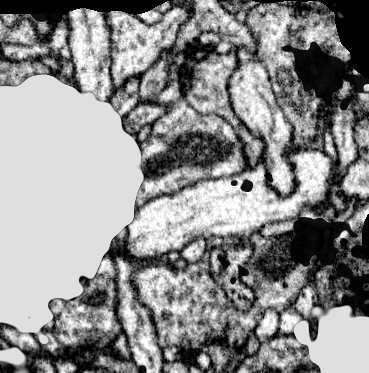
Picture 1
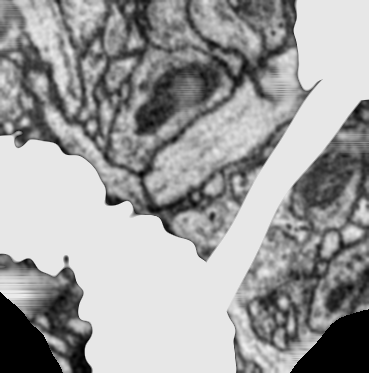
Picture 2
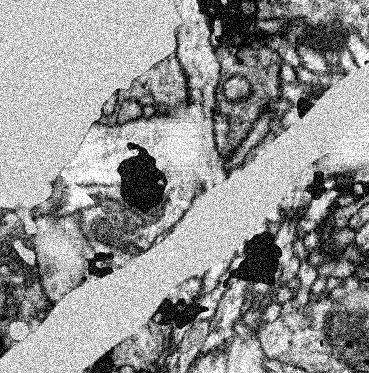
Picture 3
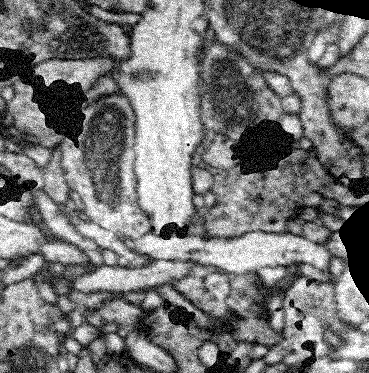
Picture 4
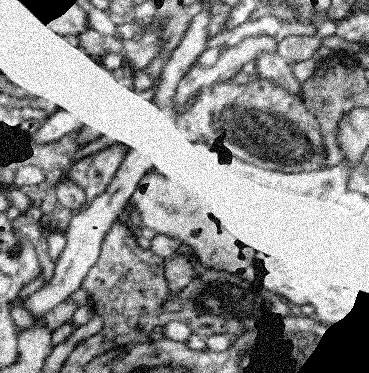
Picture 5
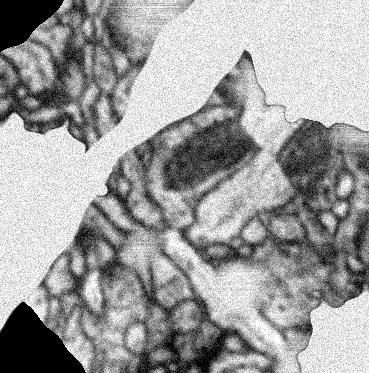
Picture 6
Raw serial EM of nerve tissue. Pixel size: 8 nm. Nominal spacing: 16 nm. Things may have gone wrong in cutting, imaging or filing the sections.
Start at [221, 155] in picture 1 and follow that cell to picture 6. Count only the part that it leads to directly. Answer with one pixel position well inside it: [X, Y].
[212, 145]

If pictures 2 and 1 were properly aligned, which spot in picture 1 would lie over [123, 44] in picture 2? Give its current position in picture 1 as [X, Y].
[159, 91]

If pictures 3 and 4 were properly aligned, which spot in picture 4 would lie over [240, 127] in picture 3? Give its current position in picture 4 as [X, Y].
[208, 301]

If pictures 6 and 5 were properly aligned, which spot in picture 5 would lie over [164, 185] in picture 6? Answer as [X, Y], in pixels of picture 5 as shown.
[213, 110]

